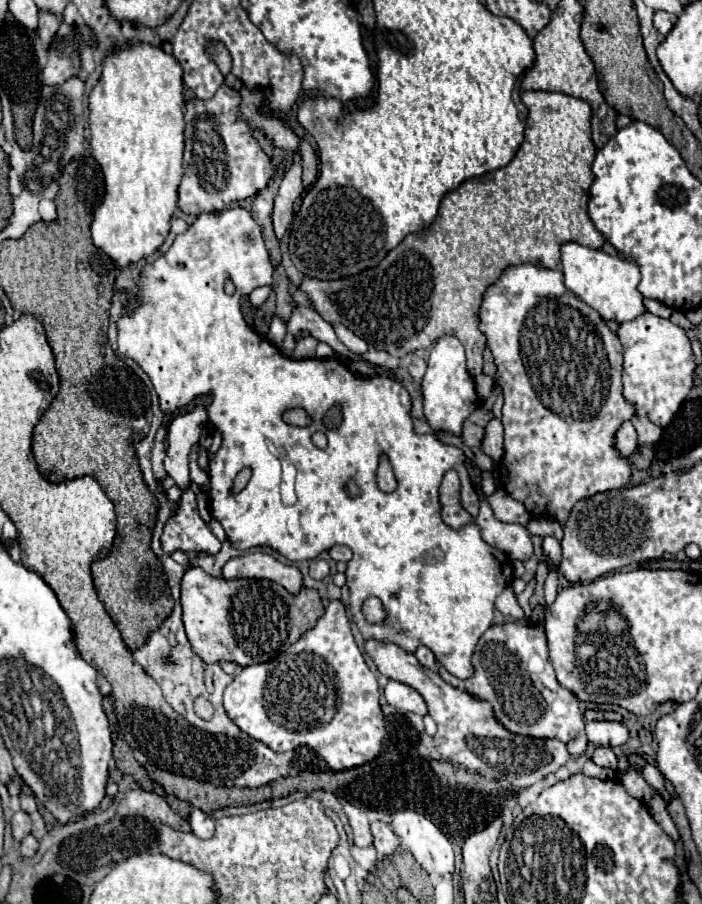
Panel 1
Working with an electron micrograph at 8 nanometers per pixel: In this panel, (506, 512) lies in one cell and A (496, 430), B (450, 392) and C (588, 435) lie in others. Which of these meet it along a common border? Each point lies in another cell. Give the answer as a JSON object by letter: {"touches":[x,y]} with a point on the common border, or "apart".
{"A":"apart","B":"apart","C":{"touches":[518,500]}}

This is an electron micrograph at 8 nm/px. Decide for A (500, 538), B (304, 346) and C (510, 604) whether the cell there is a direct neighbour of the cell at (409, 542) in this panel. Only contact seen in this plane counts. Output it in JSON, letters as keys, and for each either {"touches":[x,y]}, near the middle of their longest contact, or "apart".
{"A":{"touches":[491,545]},"B":{"touches":[301,359]},"C":{"touches":[503,590]}}

